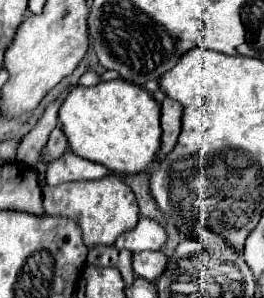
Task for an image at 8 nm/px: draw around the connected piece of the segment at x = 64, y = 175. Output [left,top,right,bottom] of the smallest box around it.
[46,147,108,185]

